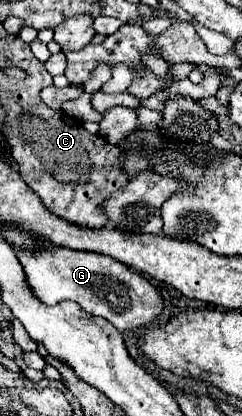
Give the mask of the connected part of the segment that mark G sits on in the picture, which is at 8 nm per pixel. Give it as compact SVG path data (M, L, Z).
M53 247L41 253L17 249L17 257L37 299L47 305L57 305L63 299L71 299L87 315L107 319L121 333L153 323L163 311L163 299L157 289L143 275L113 257L65 247Z

